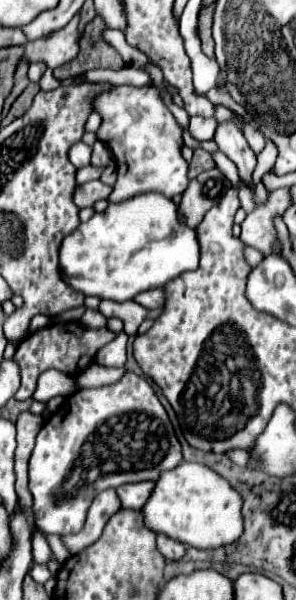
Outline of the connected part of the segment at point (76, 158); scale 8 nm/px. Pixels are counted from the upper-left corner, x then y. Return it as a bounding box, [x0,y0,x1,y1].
[69,140,93,168]

